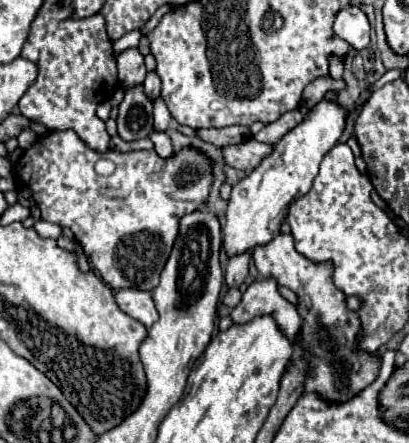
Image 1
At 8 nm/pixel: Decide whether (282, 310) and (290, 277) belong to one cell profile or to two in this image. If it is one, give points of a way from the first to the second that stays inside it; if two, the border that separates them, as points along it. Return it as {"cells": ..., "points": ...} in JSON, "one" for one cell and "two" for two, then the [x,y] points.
{"cells":"two","points":[[260,278],[273,278],[277,282],[278,286]]}

